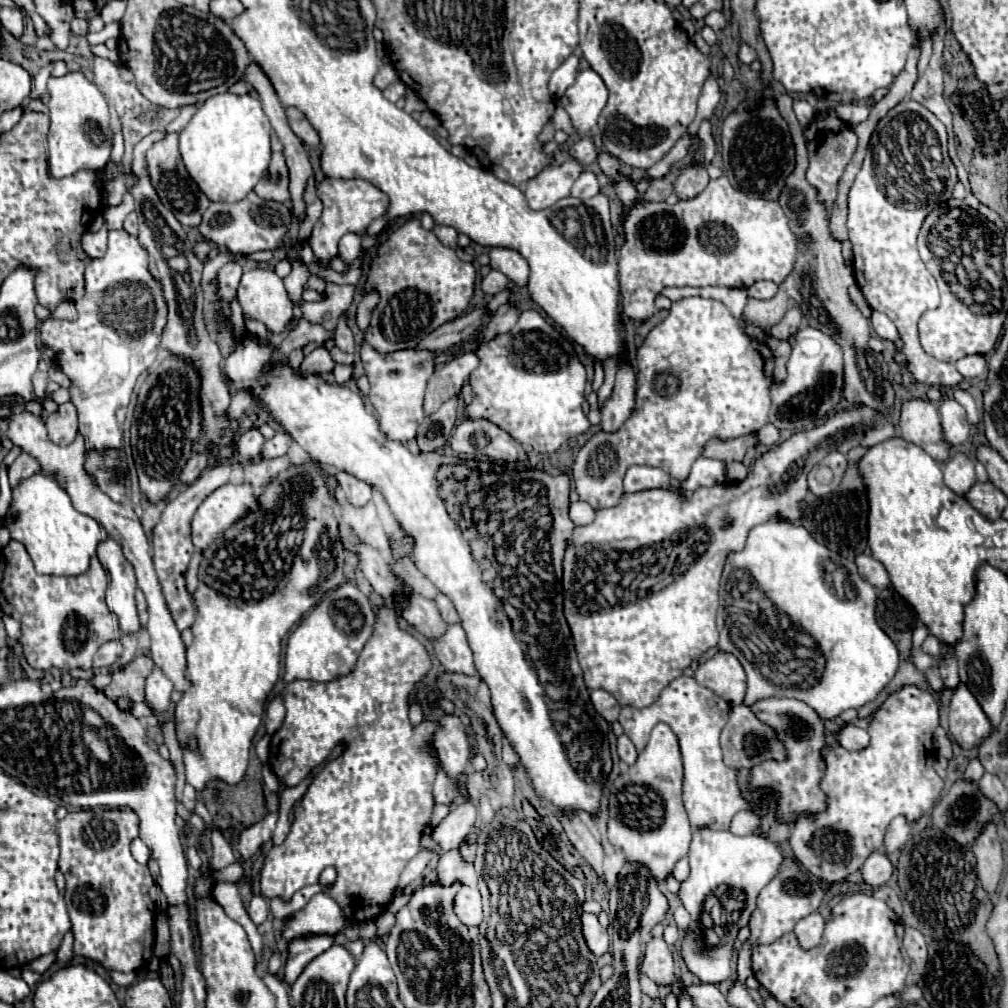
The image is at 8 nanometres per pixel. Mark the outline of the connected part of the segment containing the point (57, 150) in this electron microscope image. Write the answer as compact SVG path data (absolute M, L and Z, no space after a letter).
M67 72L65 76L51 76L47 82L49 92L49 170L55 178L75 174L81 168L103 170L111 156L109 136L109 110L101 90L85 78L83 72Z

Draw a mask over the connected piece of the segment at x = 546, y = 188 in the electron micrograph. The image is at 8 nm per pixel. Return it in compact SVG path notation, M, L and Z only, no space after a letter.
M565 160L563 164L549 164L537 176L523 184L523 194L533 210L543 210L553 206L557 200L569 196L573 182L579 178L583 168L575 160Z

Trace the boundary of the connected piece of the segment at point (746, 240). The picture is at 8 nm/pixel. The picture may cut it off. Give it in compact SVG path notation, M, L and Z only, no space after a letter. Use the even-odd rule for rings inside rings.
M627 176L609 180L611 188L623 204L635 204L625 220L625 244L619 250L619 282L623 292L623 314L631 320L643 322L655 314L655 296L665 286L727 286L749 288L759 280L781 282L795 264L797 240L787 224L787 218L777 202L749 198L735 190L725 176L711 180L709 186L693 200L681 200L677 204L665 202L637 202L637 192Z

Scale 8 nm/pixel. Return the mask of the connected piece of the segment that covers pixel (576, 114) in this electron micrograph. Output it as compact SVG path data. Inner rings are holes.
M591 68L581 70L571 88L561 98L561 106L571 116L577 132L589 134L597 126L597 118L607 104L607 88L601 76Z

